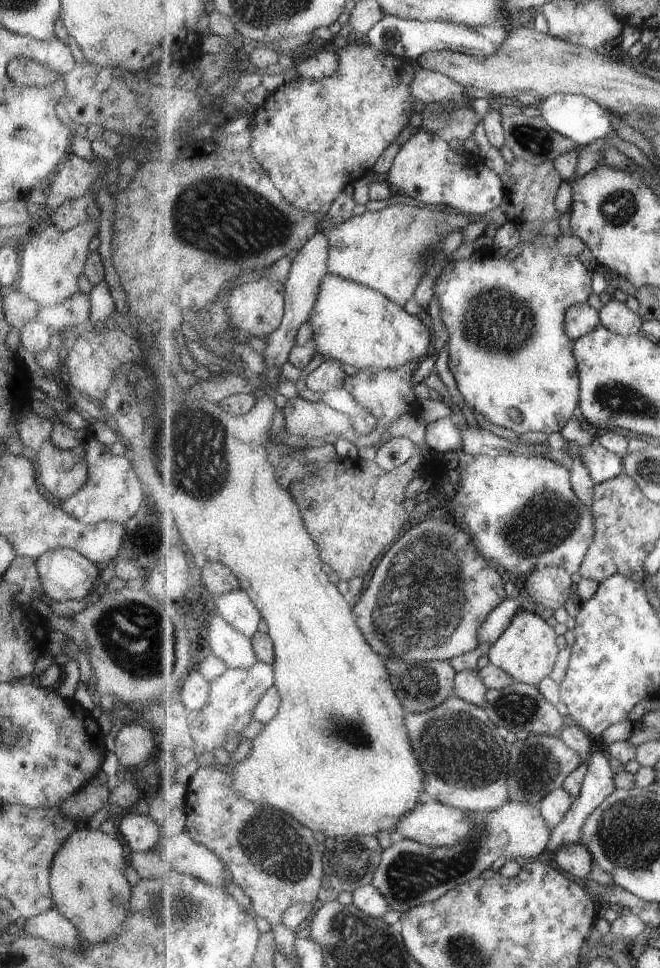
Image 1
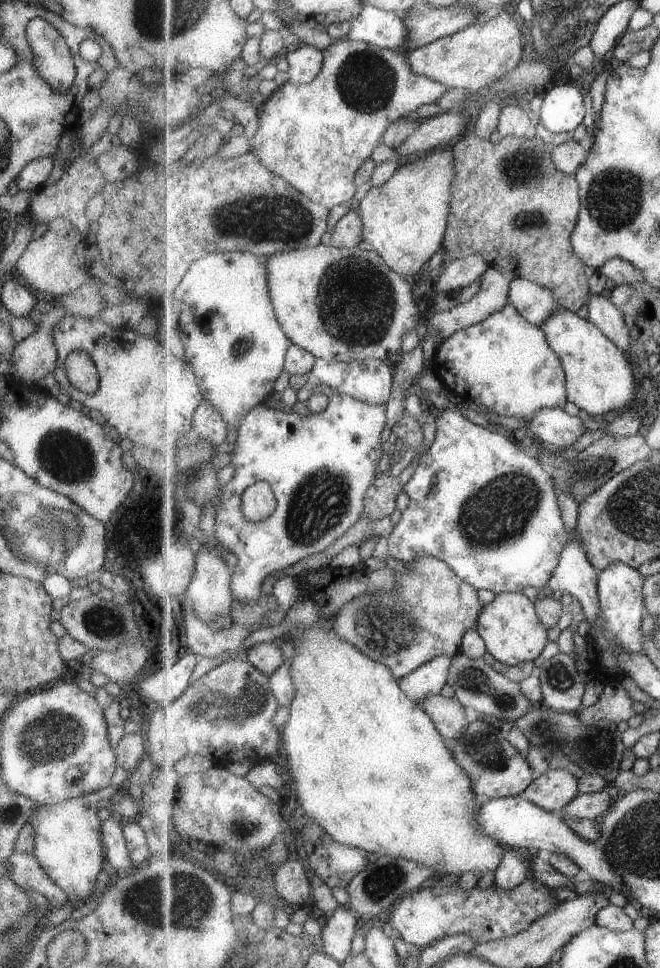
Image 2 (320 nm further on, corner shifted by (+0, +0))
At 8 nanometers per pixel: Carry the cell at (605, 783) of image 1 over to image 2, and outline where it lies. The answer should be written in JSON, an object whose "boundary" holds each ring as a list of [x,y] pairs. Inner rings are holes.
{"boundary":[[[507,849],[503,862],[494,874],[492,885],[507,891],[517,888],[527,880],[529,854],[519,849]]]}

